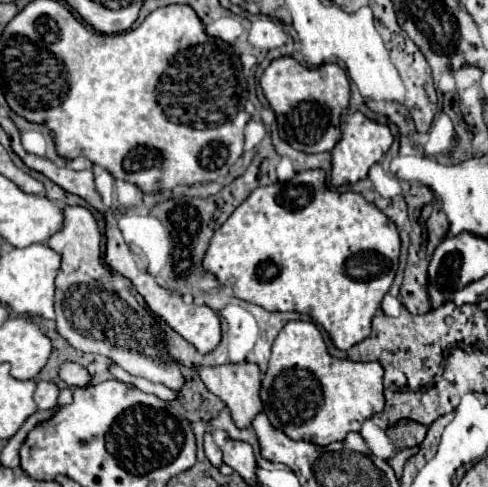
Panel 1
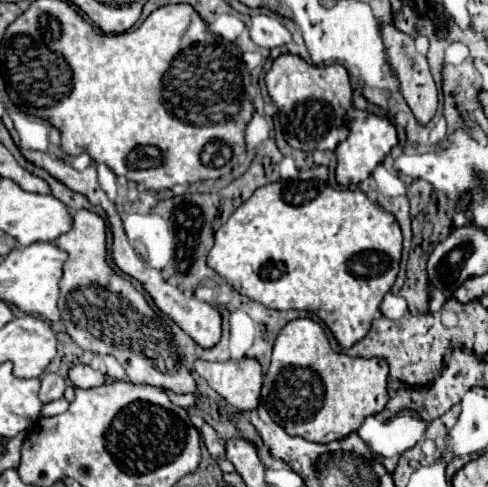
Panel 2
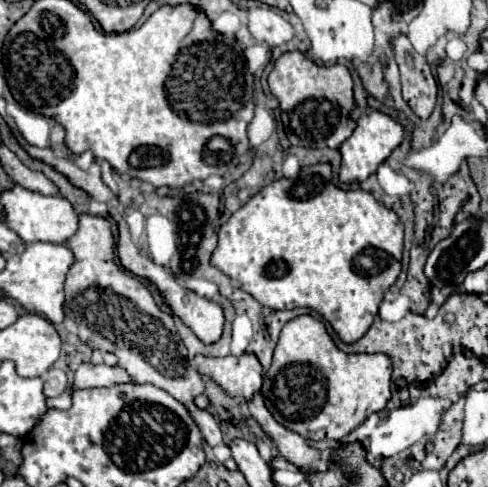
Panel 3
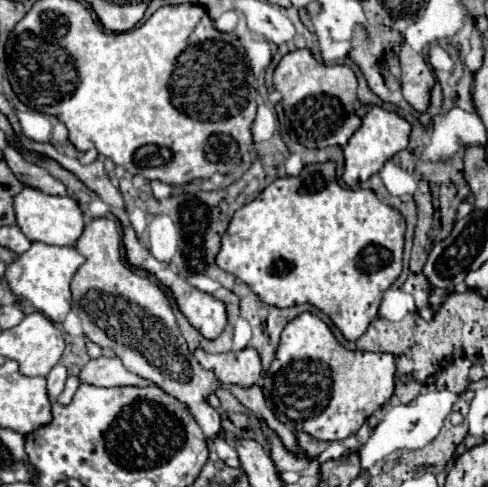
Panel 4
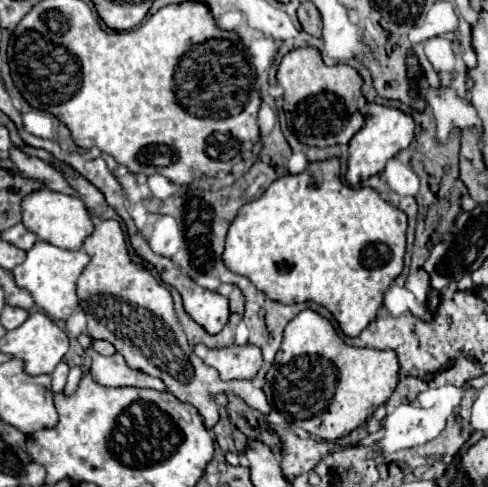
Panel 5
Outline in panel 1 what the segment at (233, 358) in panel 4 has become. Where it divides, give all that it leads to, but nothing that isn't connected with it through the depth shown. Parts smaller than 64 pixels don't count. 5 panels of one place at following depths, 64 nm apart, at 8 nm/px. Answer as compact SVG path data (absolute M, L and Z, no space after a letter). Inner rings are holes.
M240 362L240 364L222 364L222 366L204 366L204 368L196 368L200 372L202 382L206 384L206 388L216 394L218 398L222 398L226 402L226 406L232 412L232 420L238 428L250 426L252 418L262 410L262 402L260 402L260 368L254 362Z

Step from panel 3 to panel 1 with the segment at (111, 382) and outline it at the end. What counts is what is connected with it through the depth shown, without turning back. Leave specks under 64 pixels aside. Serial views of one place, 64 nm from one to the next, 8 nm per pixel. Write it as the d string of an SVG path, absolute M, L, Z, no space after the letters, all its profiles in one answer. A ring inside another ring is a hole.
M68 362L68 364L62 364L62 368L60 368L60 378L70 386L70 388L84 388L84 386L88 386L90 382L92 382L92 376L90 376L90 372L82 366L82 364L72 364L72 362Z

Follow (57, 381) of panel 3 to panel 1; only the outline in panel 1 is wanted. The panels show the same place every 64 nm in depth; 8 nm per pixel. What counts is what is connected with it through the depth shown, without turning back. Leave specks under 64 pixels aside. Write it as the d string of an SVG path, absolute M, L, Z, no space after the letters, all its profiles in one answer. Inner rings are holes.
M42 380L34 392L34 400L38 404L40 410L44 408L52 408L56 402L58 402L58 396L60 396L60 388L56 382L48 382L48 380Z

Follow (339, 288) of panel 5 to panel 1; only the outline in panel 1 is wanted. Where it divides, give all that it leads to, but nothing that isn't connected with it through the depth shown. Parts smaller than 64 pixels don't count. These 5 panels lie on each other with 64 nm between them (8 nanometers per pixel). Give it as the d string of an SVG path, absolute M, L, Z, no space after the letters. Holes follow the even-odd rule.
M304 170L304 172L298 172L292 180L288 182L276 182L276 184L270 184L270 186L258 186L234 212L232 216L214 232L212 240L210 240L210 246L206 250L206 256L204 256L204 270L212 272L222 284L232 284L232 290L238 298L242 300L248 300L252 304L258 304L262 306L264 310L278 310L278 312L288 312L288 310L296 310L296 312L302 312L302 314L310 314L316 322L320 322L326 332L330 334L332 342L336 348L340 350L348 350L352 348L354 344L358 344L360 340L368 338L370 336L370 322L376 314L376 310L380 308L380 302L384 298L384 294L388 292L394 276L396 276L396 270L398 270L398 258L400 258L400 234L398 234L398 228L396 224L384 214L380 212L374 204L366 202L362 194L358 192L332 192L326 188L326 174L324 170Z

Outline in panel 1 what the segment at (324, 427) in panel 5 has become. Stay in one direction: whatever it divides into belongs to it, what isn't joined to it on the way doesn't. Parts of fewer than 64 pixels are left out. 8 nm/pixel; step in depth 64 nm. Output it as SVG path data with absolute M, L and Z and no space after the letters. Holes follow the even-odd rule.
M296 320L288 322L274 340L268 370L262 380L262 404L268 420L274 428L280 428L292 440L306 440L318 446L328 446L330 442L344 440L348 432L358 432L366 418L384 410L384 388L382 388L384 368L376 362L354 362L346 358L334 358L314 322Z

